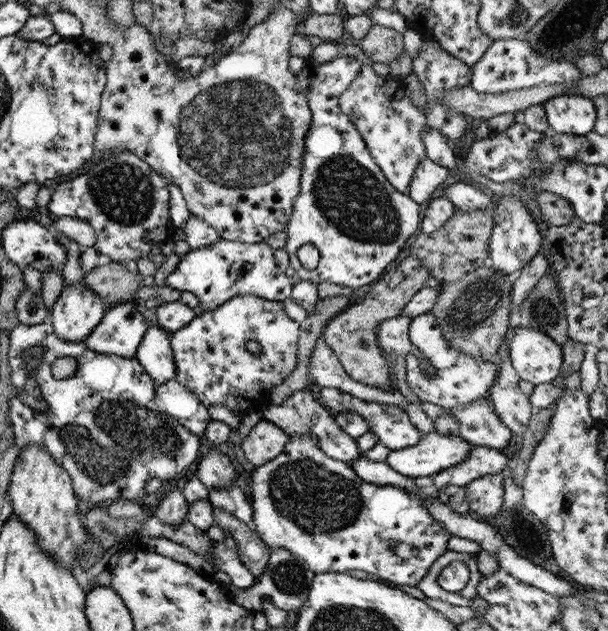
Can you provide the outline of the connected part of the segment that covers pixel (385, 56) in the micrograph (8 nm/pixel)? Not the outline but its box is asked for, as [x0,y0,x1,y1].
[359,23,404,64]

